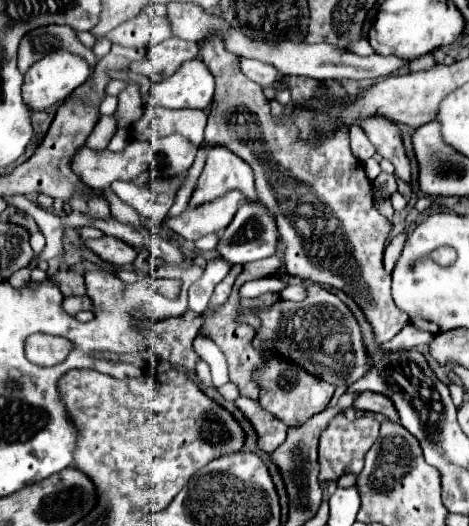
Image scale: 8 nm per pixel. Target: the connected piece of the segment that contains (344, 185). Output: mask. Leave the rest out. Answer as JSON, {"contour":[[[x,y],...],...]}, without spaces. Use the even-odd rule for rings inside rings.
{"contour":[[[218,32],[200,40],[198,50],[198,58],[216,78],[216,96],[208,114],[204,148],[198,150],[186,182],[166,216],[172,218],[186,210],[190,192],[204,168],[208,148],[230,148],[254,172],[258,198],[274,216],[286,246],[286,270],[292,276],[344,290],[362,306],[374,326],[376,340],[380,344],[388,342],[410,318],[392,300],[392,278],[382,266],[390,222],[372,204],[372,184],[362,162],[350,152],[348,132],[338,132],[338,136],[322,140],[318,148],[294,144],[294,128],[290,124],[274,124],[270,102],[262,94],[262,88],[240,72],[240,56],[226,50]]]}

